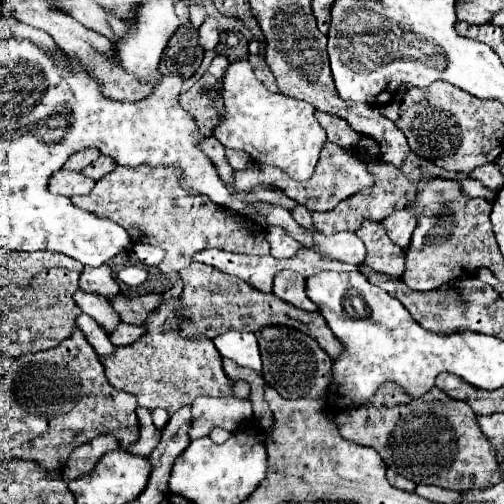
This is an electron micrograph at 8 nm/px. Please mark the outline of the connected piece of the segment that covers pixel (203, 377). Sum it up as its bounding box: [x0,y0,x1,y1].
[102,298,234,414]

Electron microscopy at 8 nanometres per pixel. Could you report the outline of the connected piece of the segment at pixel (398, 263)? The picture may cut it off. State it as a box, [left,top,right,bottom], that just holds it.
[356,220,406,278]

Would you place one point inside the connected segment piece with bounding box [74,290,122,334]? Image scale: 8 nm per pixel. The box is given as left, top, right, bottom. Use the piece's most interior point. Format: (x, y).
(94, 305)

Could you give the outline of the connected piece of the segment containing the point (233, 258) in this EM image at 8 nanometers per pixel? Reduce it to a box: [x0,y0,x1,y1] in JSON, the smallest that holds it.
[194,250,284,294]

